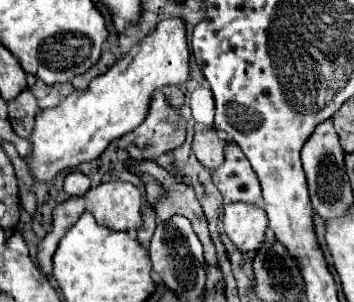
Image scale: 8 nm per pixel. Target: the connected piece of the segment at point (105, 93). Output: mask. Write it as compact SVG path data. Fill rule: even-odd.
M181 17L163 19L157 23L153 33L133 45L131 51L107 73L95 77L87 89L75 91L63 99L59 107L37 113L35 129L29 139L33 153L27 159L35 181L49 183L59 171L97 159L111 141L123 137L143 123L151 97L157 89L179 85L189 79L191 67L185 21Z

